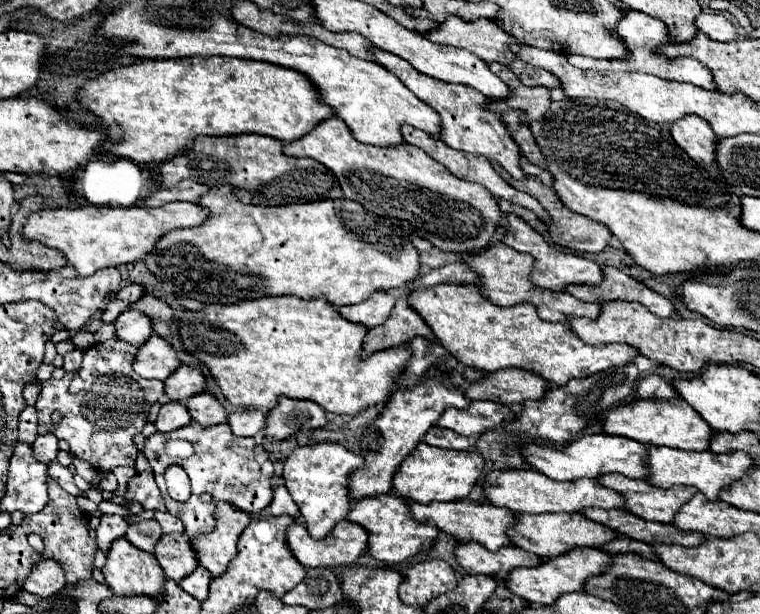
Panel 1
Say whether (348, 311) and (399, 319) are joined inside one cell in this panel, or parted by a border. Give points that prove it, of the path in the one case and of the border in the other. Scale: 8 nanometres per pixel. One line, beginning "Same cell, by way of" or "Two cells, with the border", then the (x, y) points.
Two cells, with the border (368, 330), (383, 325), (389, 318), (396, 302)

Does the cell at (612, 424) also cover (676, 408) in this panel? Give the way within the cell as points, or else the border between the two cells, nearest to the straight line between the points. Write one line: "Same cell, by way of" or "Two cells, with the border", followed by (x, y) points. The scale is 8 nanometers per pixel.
Same cell, by way of (649, 434), (668, 421)

